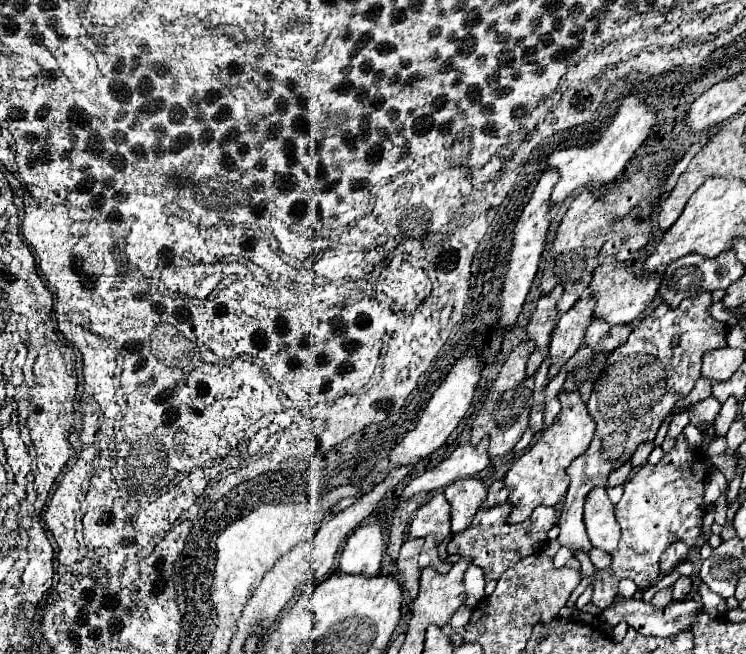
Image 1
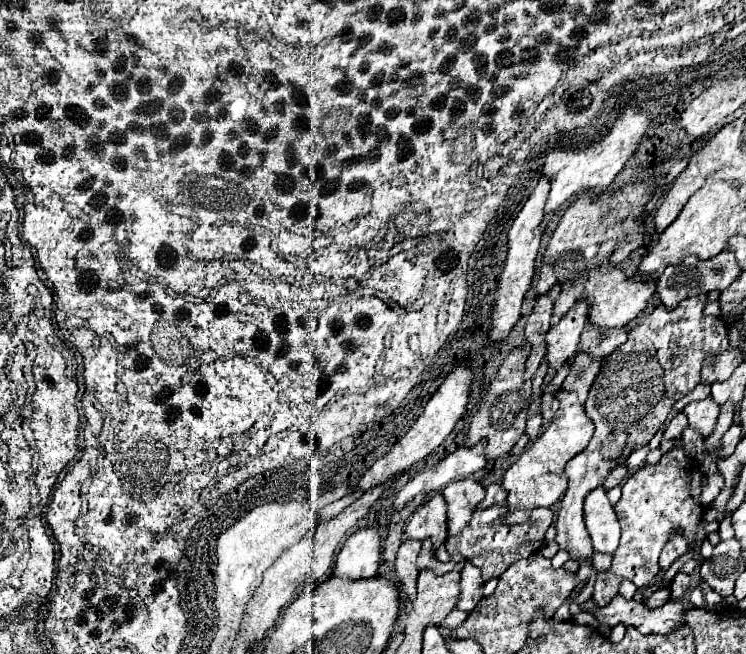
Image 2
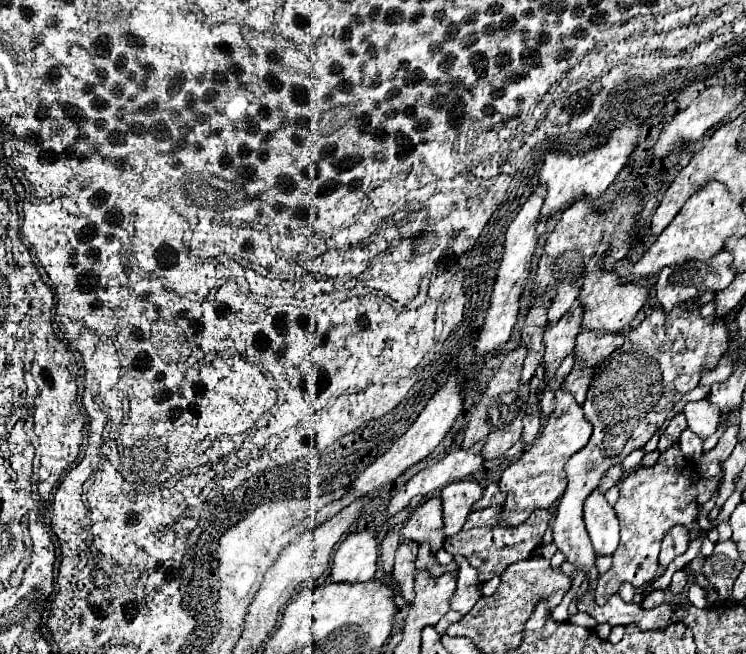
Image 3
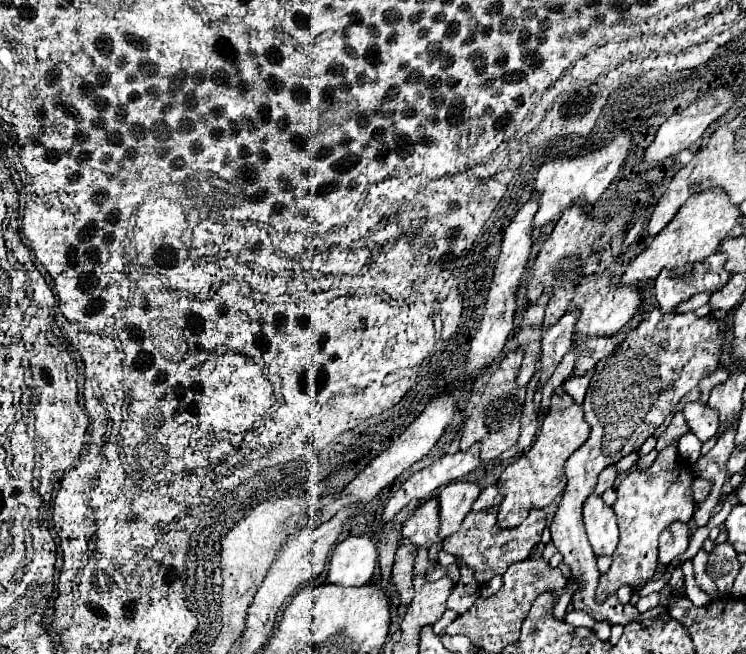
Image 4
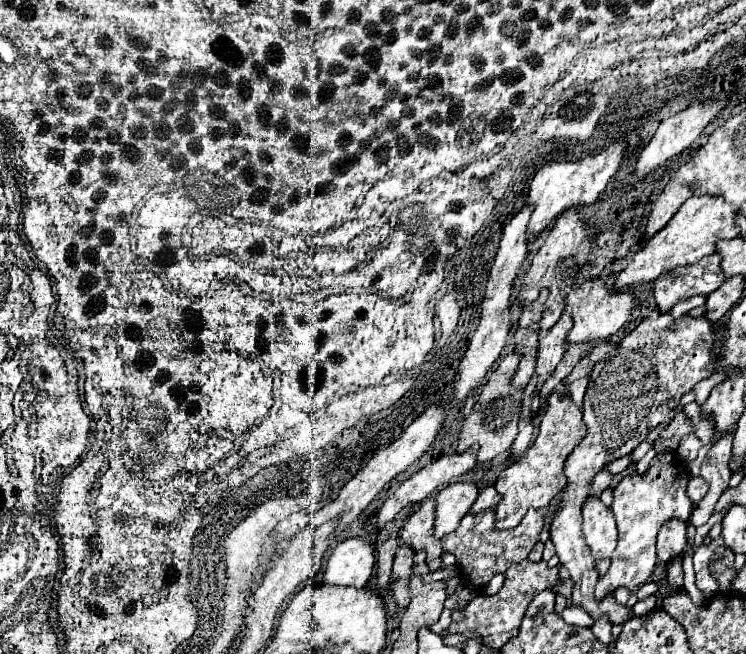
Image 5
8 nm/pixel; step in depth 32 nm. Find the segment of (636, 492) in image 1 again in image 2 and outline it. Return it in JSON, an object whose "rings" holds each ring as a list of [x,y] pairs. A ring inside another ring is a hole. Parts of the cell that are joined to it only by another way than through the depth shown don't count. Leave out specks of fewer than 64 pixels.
{"rings":[[[682,438],[676,440],[674,448],[666,452],[658,464],[646,464],[626,478],[622,484],[622,498],[614,506],[622,526],[620,546],[612,554],[612,566],[604,572],[598,572],[594,582],[592,600],[598,608],[610,604],[624,578],[632,580],[638,588],[652,584],[658,574],[658,556],[672,534],[682,534],[688,544],[694,544],[694,536],[704,516],[704,506],[700,504],[702,480],[704,474],[700,472],[700,462],[684,452]]]}

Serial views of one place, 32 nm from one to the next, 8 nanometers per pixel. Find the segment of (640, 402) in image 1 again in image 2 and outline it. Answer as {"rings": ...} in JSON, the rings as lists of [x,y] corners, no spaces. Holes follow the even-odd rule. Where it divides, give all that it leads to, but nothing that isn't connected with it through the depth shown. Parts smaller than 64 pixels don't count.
{"rings":[[[702,292],[700,296],[682,300],[674,310],[658,306],[630,332],[626,344],[616,348],[604,360],[604,366],[596,376],[584,404],[588,418],[592,418],[596,426],[596,432],[588,448],[574,456],[566,466],[570,484],[554,522],[558,530],[556,542],[560,548],[570,552],[572,560],[592,560],[594,548],[582,520],[582,504],[588,492],[592,492],[596,486],[602,486],[608,472],[616,466],[622,466],[634,448],[640,448],[654,438],[658,428],[666,422],[674,402],[700,382],[704,358],[728,348],[726,322],[706,316],[706,304],[708,294]]]}

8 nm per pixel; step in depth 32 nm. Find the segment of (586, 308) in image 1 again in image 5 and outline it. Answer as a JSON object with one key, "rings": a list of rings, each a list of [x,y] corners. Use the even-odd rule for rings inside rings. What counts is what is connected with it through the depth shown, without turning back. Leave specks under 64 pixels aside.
{"rings":[[[566,312],[562,318],[540,336],[540,346],[538,346],[538,360],[536,360],[536,374],[538,376],[550,376],[558,362],[562,360],[564,352],[568,350],[568,332],[572,328],[572,316]]]}

